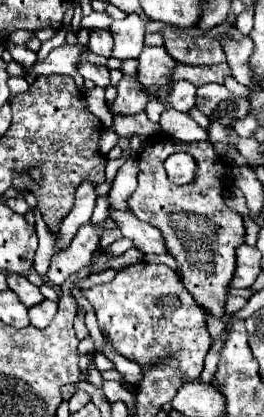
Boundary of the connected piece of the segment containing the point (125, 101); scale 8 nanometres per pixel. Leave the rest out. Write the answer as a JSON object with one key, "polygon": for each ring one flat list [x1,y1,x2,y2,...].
{"polygon":[[123,76,117,84,117,98,113,102,113,110,119,114,137,114,145,110,149,102,149,94,141,90,137,76]]}

